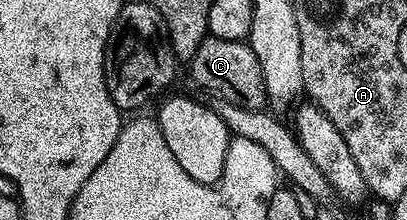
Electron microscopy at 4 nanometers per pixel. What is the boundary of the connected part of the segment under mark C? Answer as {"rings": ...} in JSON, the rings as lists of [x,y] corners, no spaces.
{"rings":[[[208,37],[189,60],[189,67],[191,67],[191,75],[195,78],[196,85],[212,91],[215,95],[220,95],[218,98],[222,102],[241,105],[241,109],[254,111],[262,111],[268,106],[263,70],[253,49],[246,42]]]}

